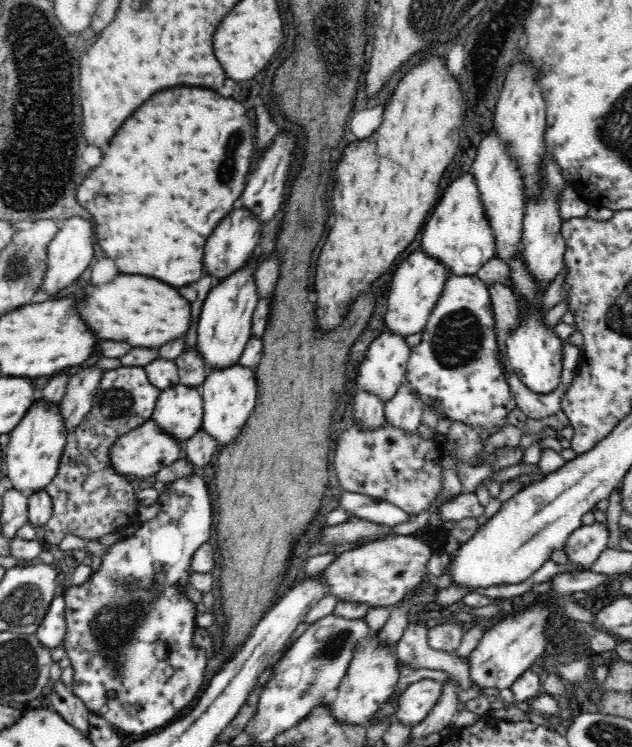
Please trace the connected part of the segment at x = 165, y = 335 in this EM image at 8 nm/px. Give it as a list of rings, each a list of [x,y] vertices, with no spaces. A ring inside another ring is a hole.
[[[120,274],[120,278],[112,284],[94,286],[80,304],[80,314],[100,340],[116,340],[138,348],[159,349],[167,342],[185,337],[190,328],[192,302],[178,292],[154,278]]]

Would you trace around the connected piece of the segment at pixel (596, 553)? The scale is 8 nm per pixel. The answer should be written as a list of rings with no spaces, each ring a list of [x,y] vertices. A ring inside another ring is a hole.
[[[606,524],[578,528],[562,548],[567,562],[575,565],[572,572],[592,571],[591,566],[598,560],[609,541]]]

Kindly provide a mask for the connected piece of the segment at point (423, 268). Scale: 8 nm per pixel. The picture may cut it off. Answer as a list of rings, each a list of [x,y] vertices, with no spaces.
[[[420,248],[414,254],[410,254],[406,258],[406,262],[402,262],[398,266],[387,300],[384,330],[404,338],[412,334],[422,334],[432,309],[437,305],[445,282],[450,278],[450,273],[446,272],[444,268],[442,264],[428,257]]]

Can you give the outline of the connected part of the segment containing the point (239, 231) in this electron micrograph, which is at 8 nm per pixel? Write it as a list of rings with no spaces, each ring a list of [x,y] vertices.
[[[248,209],[234,210],[234,212],[230,212],[230,218],[226,216],[216,226],[214,234],[210,234],[210,238],[206,242],[206,252],[204,252],[204,268],[206,268],[208,276],[212,278],[213,284],[218,284],[233,272],[246,268],[252,261],[257,248],[259,248],[262,229],[262,224],[253,217],[254,213]]]

